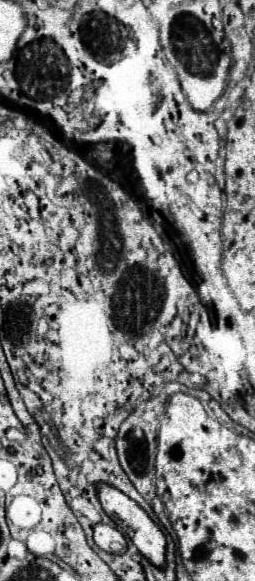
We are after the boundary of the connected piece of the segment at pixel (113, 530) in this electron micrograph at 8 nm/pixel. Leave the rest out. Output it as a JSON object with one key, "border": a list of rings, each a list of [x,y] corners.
{"border":[[[99,523],[99,525],[95,525],[93,539],[95,539],[95,545],[107,553],[125,553],[127,551],[127,539],[117,527]]]}

